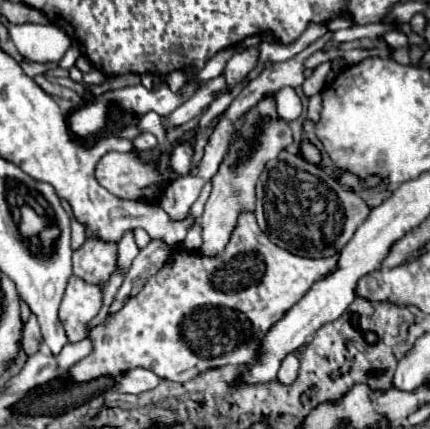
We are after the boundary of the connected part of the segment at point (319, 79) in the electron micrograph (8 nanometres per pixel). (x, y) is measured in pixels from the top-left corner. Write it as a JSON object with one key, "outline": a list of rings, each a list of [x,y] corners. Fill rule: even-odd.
{"outline":[[[325,62],[325,64],[317,66],[315,72],[303,82],[303,92],[305,92],[307,96],[313,96],[313,94],[321,92],[321,90],[323,90],[323,84],[325,84],[325,76],[327,76],[329,72],[331,72],[331,62]]]}

